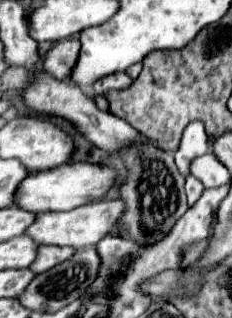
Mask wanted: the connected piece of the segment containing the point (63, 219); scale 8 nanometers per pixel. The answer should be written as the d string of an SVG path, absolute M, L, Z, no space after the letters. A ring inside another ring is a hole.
M120 199L110 201L94 201L82 207L76 207L72 211L60 211L60 213L42 213L38 215L36 223L26 231L34 241L42 245L70 245L74 249L84 249L90 245L96 245L106 233L114 231L114 223L122 217L122 211L126 211L126 203Z

